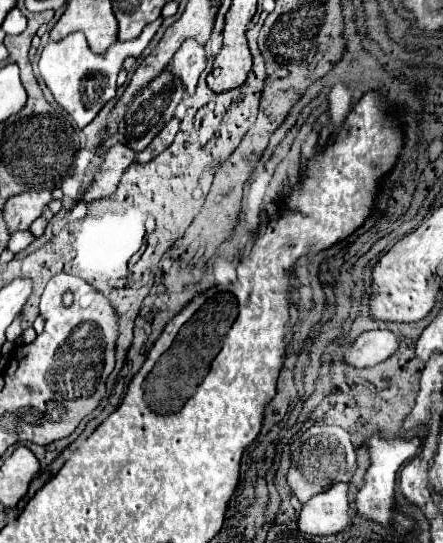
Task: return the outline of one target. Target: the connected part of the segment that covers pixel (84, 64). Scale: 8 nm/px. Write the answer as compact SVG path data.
M162 16L154 22L150 22L142 34L134 40L128 42L116 42L110 46L110 50L106 50L104 54L94 54L84 38L82 32L74 32L68 34L66 38L62 38L60 42L50 40L40 56L40 74L46 82L46 86L50 88L50 92L54 94L56 102L76 120L76 124L80 128L88 126L94 116L102 110L102 106L112 100L116 96L116 76L122 68L122 62L126 56L140 56L144 52L144 48L148 46L148 42L152 40L152 36L158 32L160 24L162 24Z

